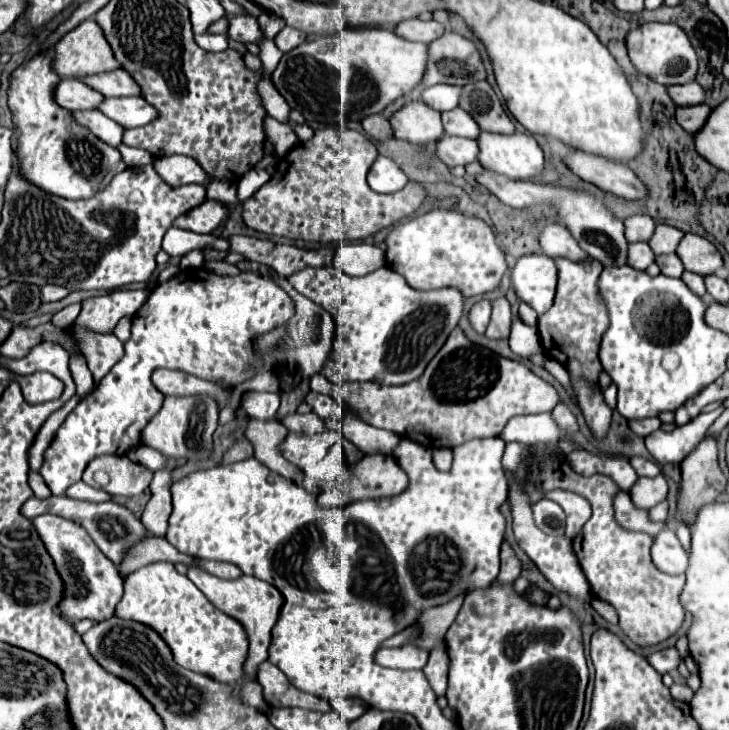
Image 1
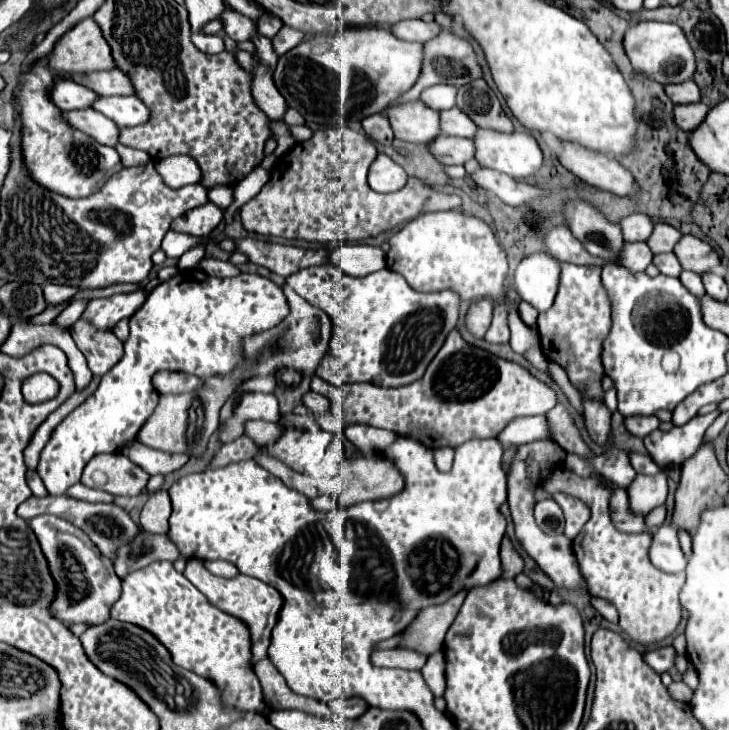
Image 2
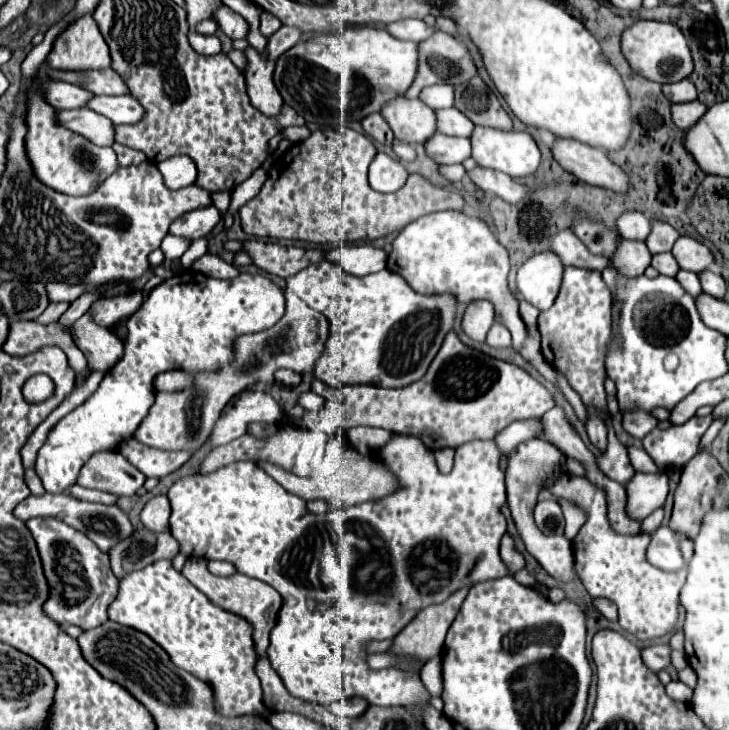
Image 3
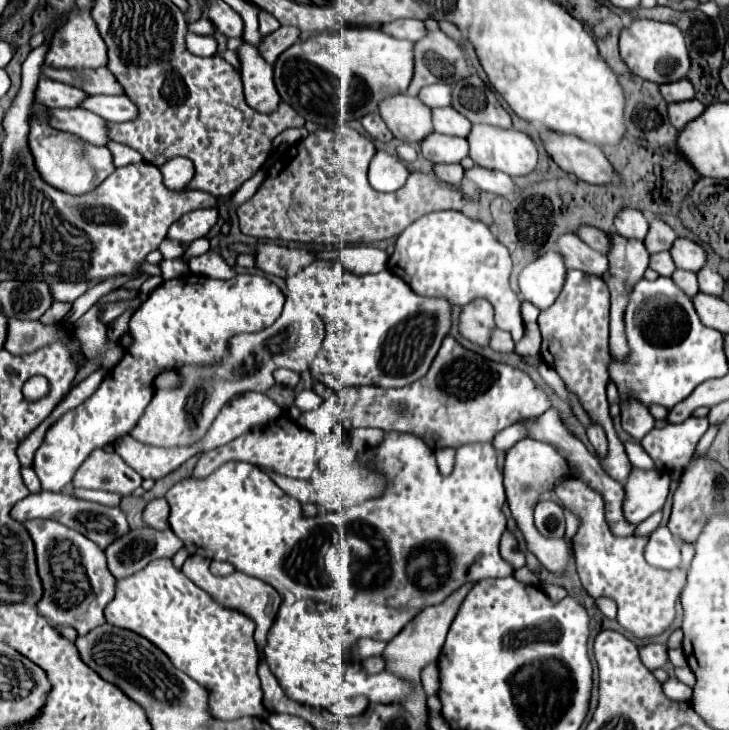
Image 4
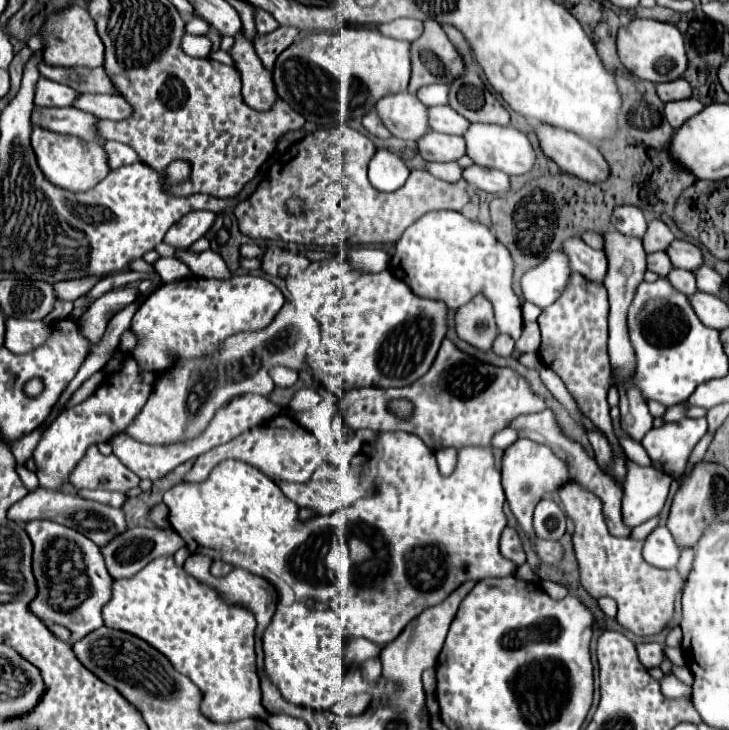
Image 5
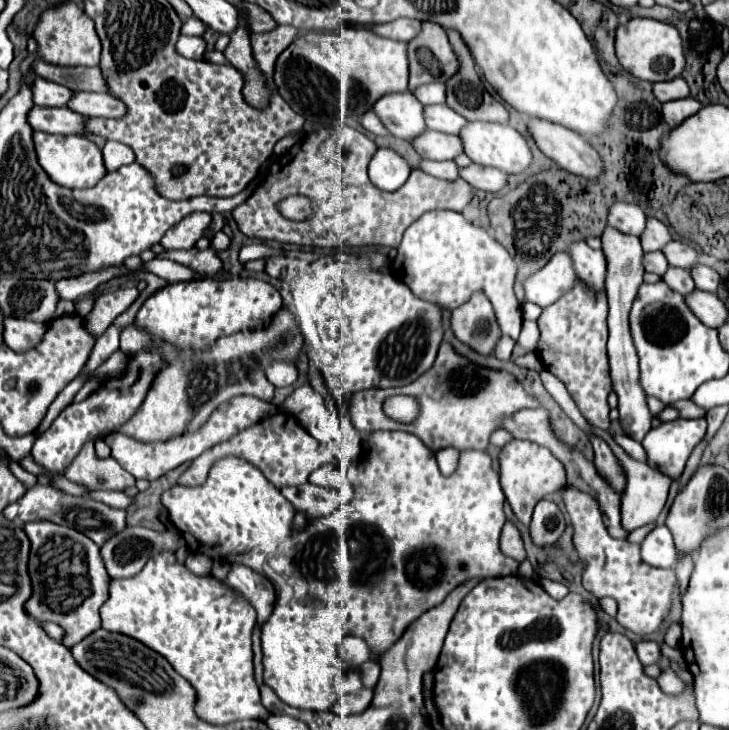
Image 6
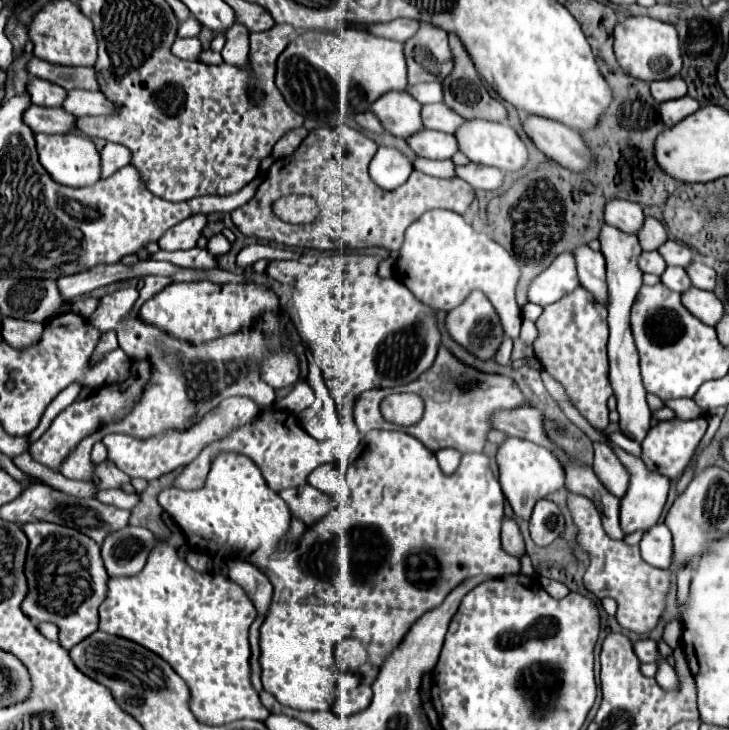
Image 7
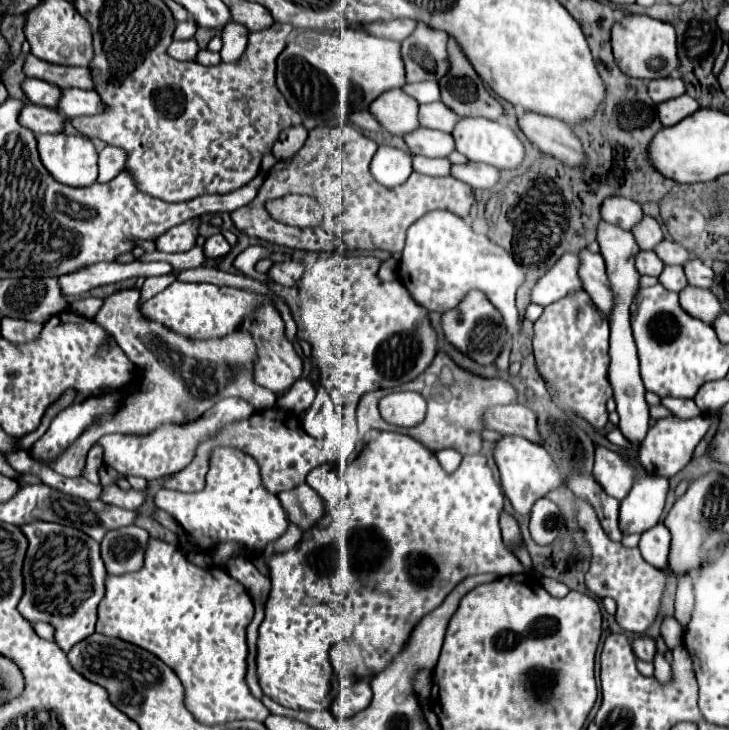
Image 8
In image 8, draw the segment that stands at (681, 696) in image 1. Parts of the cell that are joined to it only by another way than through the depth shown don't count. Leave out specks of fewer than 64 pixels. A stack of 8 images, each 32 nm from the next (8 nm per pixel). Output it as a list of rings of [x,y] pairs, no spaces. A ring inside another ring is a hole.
[[[656,652],[656,656],[654,656],[652,664],[654,664],[654,676],[656,676],[656,680],[658,680],[658,682],[662,682],[662,684],[664,684],[664,682],[668,682],[668,680],[670,680],[670,664],[666,662],[664,654]]]

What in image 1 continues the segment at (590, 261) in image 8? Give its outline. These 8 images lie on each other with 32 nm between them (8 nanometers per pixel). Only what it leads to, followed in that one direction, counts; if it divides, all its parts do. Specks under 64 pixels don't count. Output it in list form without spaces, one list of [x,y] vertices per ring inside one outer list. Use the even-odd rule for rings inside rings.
[[[552,224],[544,228],[544,232],[540,234],[540,244],[542,244],[542,252],[548,256],[568,258],[572,262],[594,260],[580,248],[580,244],[572,238],[568,228],[564,228],[562,224]]]

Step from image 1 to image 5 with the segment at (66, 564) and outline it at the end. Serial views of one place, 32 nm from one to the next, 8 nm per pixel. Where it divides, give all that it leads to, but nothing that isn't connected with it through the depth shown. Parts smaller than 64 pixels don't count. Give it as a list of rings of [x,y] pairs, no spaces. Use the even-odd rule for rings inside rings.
[[[32,520],[26,524],[32,540],[32,574],[38,594],[30,602],[30,612],[44,622],[54,622],[70,630],[70,644],[82,640],[92,630],[100,628],[100,608],[112,596],[112,576],[106,570],[100,548],[84,534],[60,526],[50,520]]]

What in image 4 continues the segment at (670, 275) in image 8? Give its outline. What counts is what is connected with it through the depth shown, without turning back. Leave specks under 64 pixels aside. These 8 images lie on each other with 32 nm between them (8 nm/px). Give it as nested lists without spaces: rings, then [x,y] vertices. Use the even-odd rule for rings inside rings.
[[[676,270],[670,278],[676,280],[676,286],[682,288],[684,294],[688,294],[688,296],[696,296],[698,294],[698,280],[696,280],[696,274],[694,272]]]

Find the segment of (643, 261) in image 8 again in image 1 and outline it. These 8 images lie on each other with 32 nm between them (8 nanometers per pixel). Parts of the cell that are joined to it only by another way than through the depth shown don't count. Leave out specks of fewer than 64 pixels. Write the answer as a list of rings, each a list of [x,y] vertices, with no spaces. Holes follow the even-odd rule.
[[[668,254],[668,256],[656,256],[656,264],[662,270],[664,276],[672,276],[672,278],[680,278],[684,272],[684,266],[680,262],[680,258],[676,254]]]

